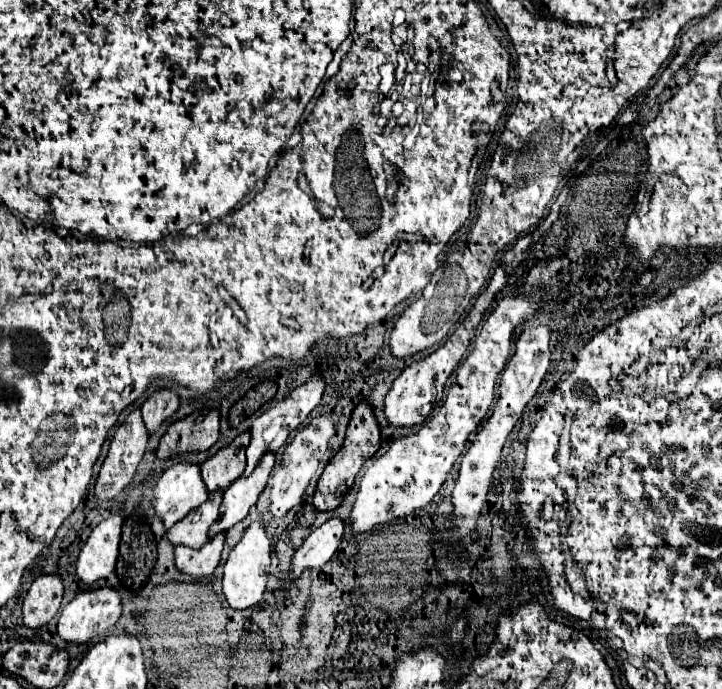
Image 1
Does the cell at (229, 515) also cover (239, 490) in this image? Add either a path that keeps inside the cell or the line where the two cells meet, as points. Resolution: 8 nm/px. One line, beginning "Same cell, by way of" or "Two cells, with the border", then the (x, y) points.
Same cell, by way of (233, 511)

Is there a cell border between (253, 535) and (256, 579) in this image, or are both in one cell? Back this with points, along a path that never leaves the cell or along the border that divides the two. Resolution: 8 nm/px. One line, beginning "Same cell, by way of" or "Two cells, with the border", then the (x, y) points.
Same cell, by way of (251, 557)

